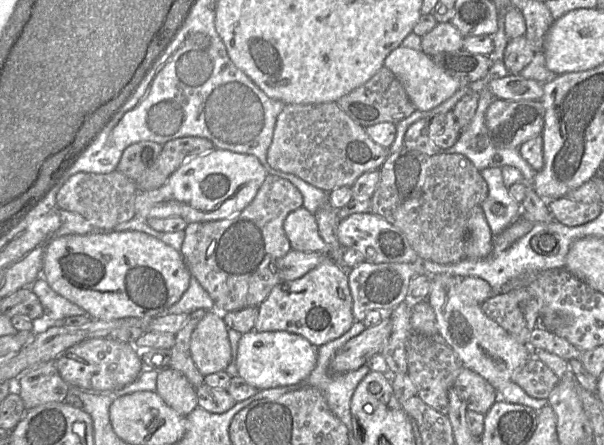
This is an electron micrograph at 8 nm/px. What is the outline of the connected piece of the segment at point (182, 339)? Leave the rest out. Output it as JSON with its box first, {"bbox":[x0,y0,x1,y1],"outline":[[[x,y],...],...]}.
{"bbox":[170,309,207,387],"outline":[[[197,309],[188,314],[187,320],[175,334],[175,344],[170,349],[170,367],[182,373],[195,387],[204,384],[204,376],[194,364],[190,354],[190,339],[198,322],[207,313],[204,309]]]}

